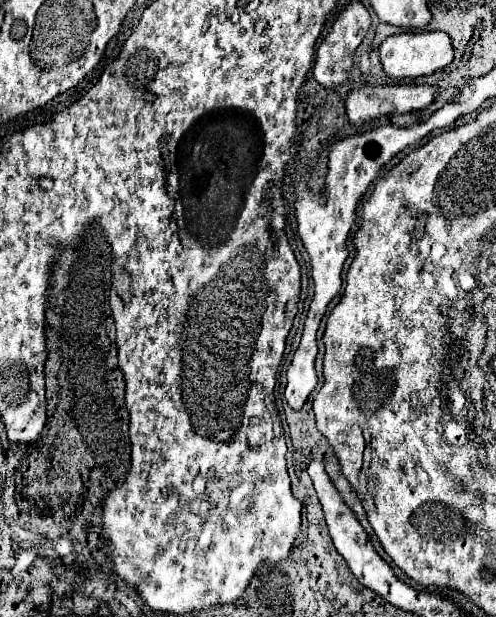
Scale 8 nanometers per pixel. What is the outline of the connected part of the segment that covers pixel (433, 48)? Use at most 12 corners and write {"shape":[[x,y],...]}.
{"shape":[[444,31],[390,35],[380,45],[394,79],[444,69],[454,57]]}

